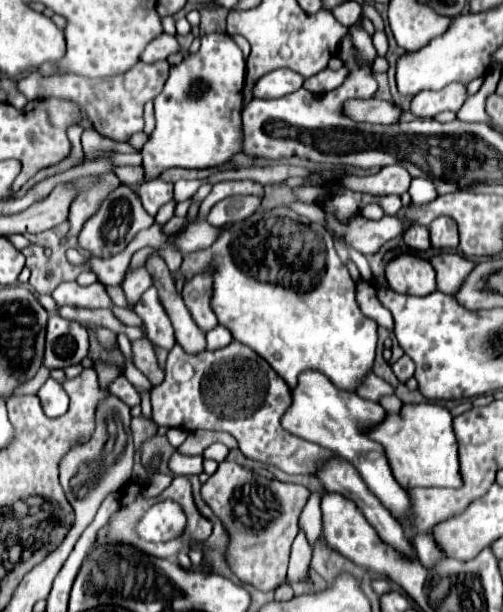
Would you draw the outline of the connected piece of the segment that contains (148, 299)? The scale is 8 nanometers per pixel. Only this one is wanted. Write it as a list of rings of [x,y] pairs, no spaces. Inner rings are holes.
[[[150,287],[142,297],[140,301],[136,303],[134,311],[140,315],[140,319],[144,321],[146,325],[146,333],[148,333],[148,339],[154,343],[154,345],[160,345],[164,349],[172,349],[172,345],[176,343],[174,341],[174,331],[172,331],[172,323],[158,299],[158,291],[156,287]]]

